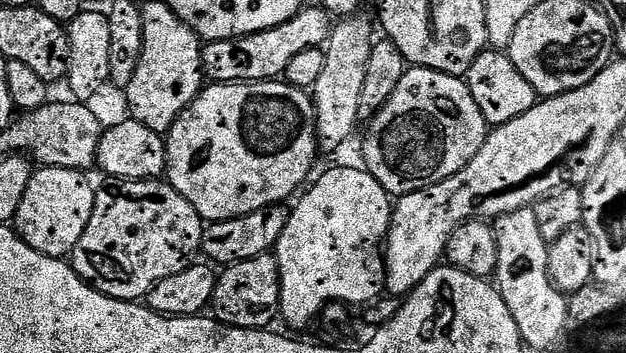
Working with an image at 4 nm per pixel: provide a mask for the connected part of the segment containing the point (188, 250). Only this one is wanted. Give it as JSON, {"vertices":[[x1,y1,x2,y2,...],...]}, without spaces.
{"vertices":[[124,180,106,181,106,186,96,187,97,195,91,212,91,220,71,255,73,271,84,282,94,286,112,298,124,302,144,299,155,288,159,280,183,272,202,253,201,237,205,226,195,208,175,188,165,180,146,180,126,182]]}

